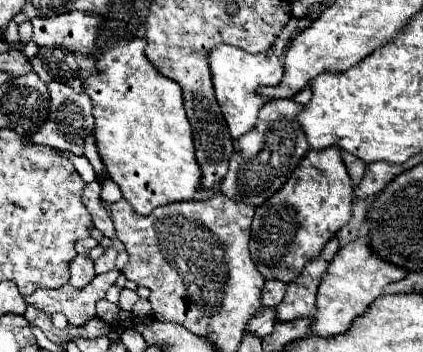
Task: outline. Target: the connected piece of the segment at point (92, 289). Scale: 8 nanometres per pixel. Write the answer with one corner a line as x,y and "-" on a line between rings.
115,268
96,275
96,279
84,289
74,289
66,283
58,289
38,289
24,299
28,305
34,305
44,313
66,315
70,325
84,325
94,317
94,303
104,297
104,293
116,283
120,274
121,271

